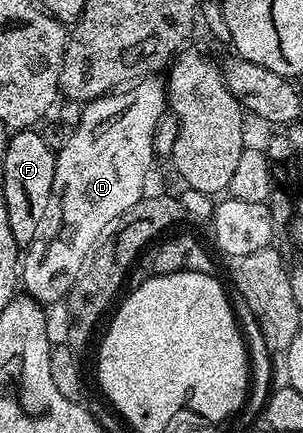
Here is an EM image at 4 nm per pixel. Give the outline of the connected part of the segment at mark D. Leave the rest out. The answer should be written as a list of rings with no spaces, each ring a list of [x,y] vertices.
[[[144,78],[127,90],[87,101],[81,110],[81,120],[67,133],[63,146],[56,152],[52,190],[58,194],[64,225],[48,245],[41,242],[27,245],[18,272],[23,291],[39,304],[51,306],[67,297],[102,230],[145,195],[144,183],[156,156],[156,127],[166,113],[166,84],[163,79],[156,79],[160,78]]]

